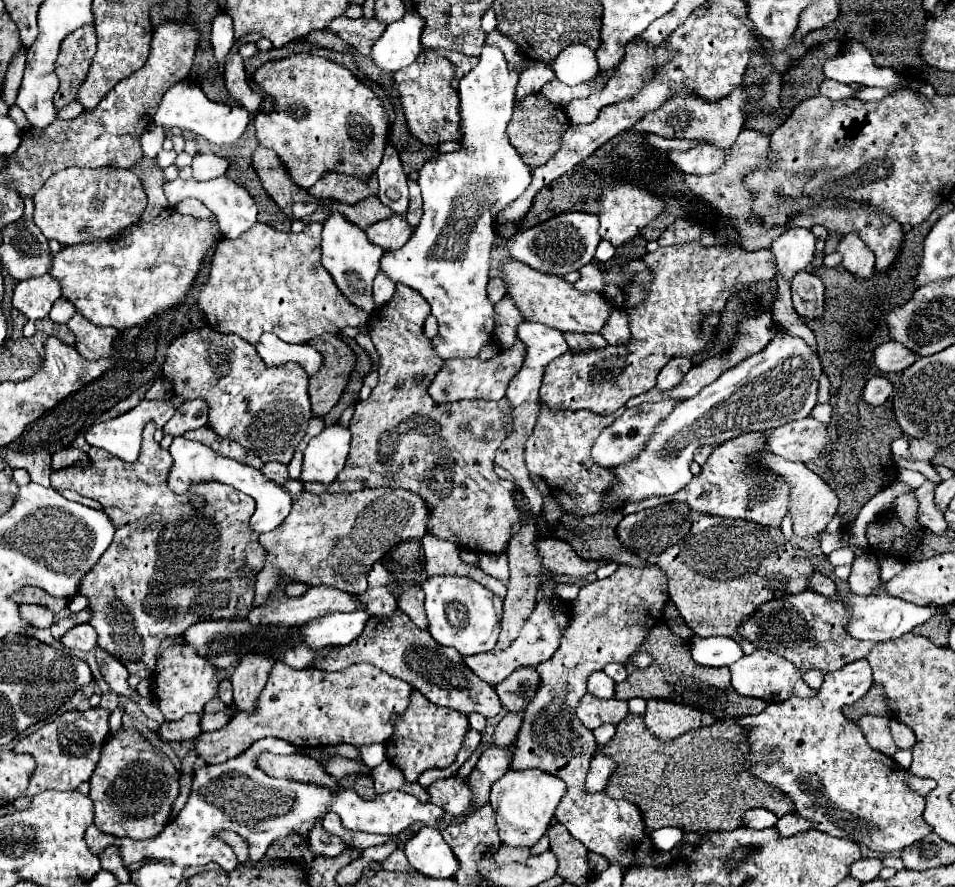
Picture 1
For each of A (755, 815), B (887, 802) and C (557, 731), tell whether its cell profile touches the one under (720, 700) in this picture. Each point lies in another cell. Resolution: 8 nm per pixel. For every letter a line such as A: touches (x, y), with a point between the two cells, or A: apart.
A: apart
B: touches (750, 714)
C: touches (654, 625)

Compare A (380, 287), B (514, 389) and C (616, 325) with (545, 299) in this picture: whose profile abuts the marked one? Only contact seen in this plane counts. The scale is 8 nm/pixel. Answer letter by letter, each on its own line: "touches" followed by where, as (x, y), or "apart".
A: apart
B: touches (546, 326)
C: touches (606, 321)

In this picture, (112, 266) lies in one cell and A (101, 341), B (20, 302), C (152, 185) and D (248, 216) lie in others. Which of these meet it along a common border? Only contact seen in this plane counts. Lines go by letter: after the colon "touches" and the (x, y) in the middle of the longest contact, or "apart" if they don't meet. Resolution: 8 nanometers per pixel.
A: touches (96, 324)
B: touches (57, 281)
C: touches (154, 217)
D: touches (219, 228)

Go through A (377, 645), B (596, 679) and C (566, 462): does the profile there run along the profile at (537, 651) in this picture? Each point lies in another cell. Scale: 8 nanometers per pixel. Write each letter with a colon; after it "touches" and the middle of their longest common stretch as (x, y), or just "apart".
A: touches (476, 674)
B: apart
C: apart

